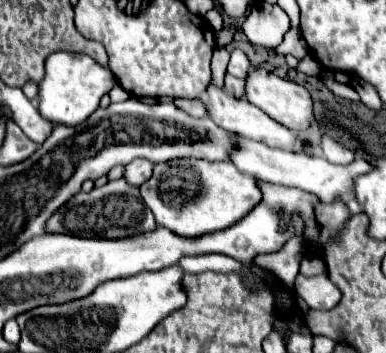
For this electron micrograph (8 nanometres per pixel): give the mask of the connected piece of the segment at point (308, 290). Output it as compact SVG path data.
M326 273L313 277L298 274L294 289L310 309L333 310L341 300L341 290L330 281Z

